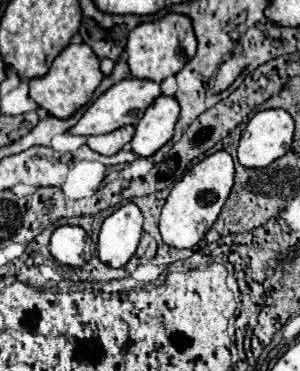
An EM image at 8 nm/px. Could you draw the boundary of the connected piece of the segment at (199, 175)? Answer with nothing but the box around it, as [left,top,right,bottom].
[160,150,234,248]

